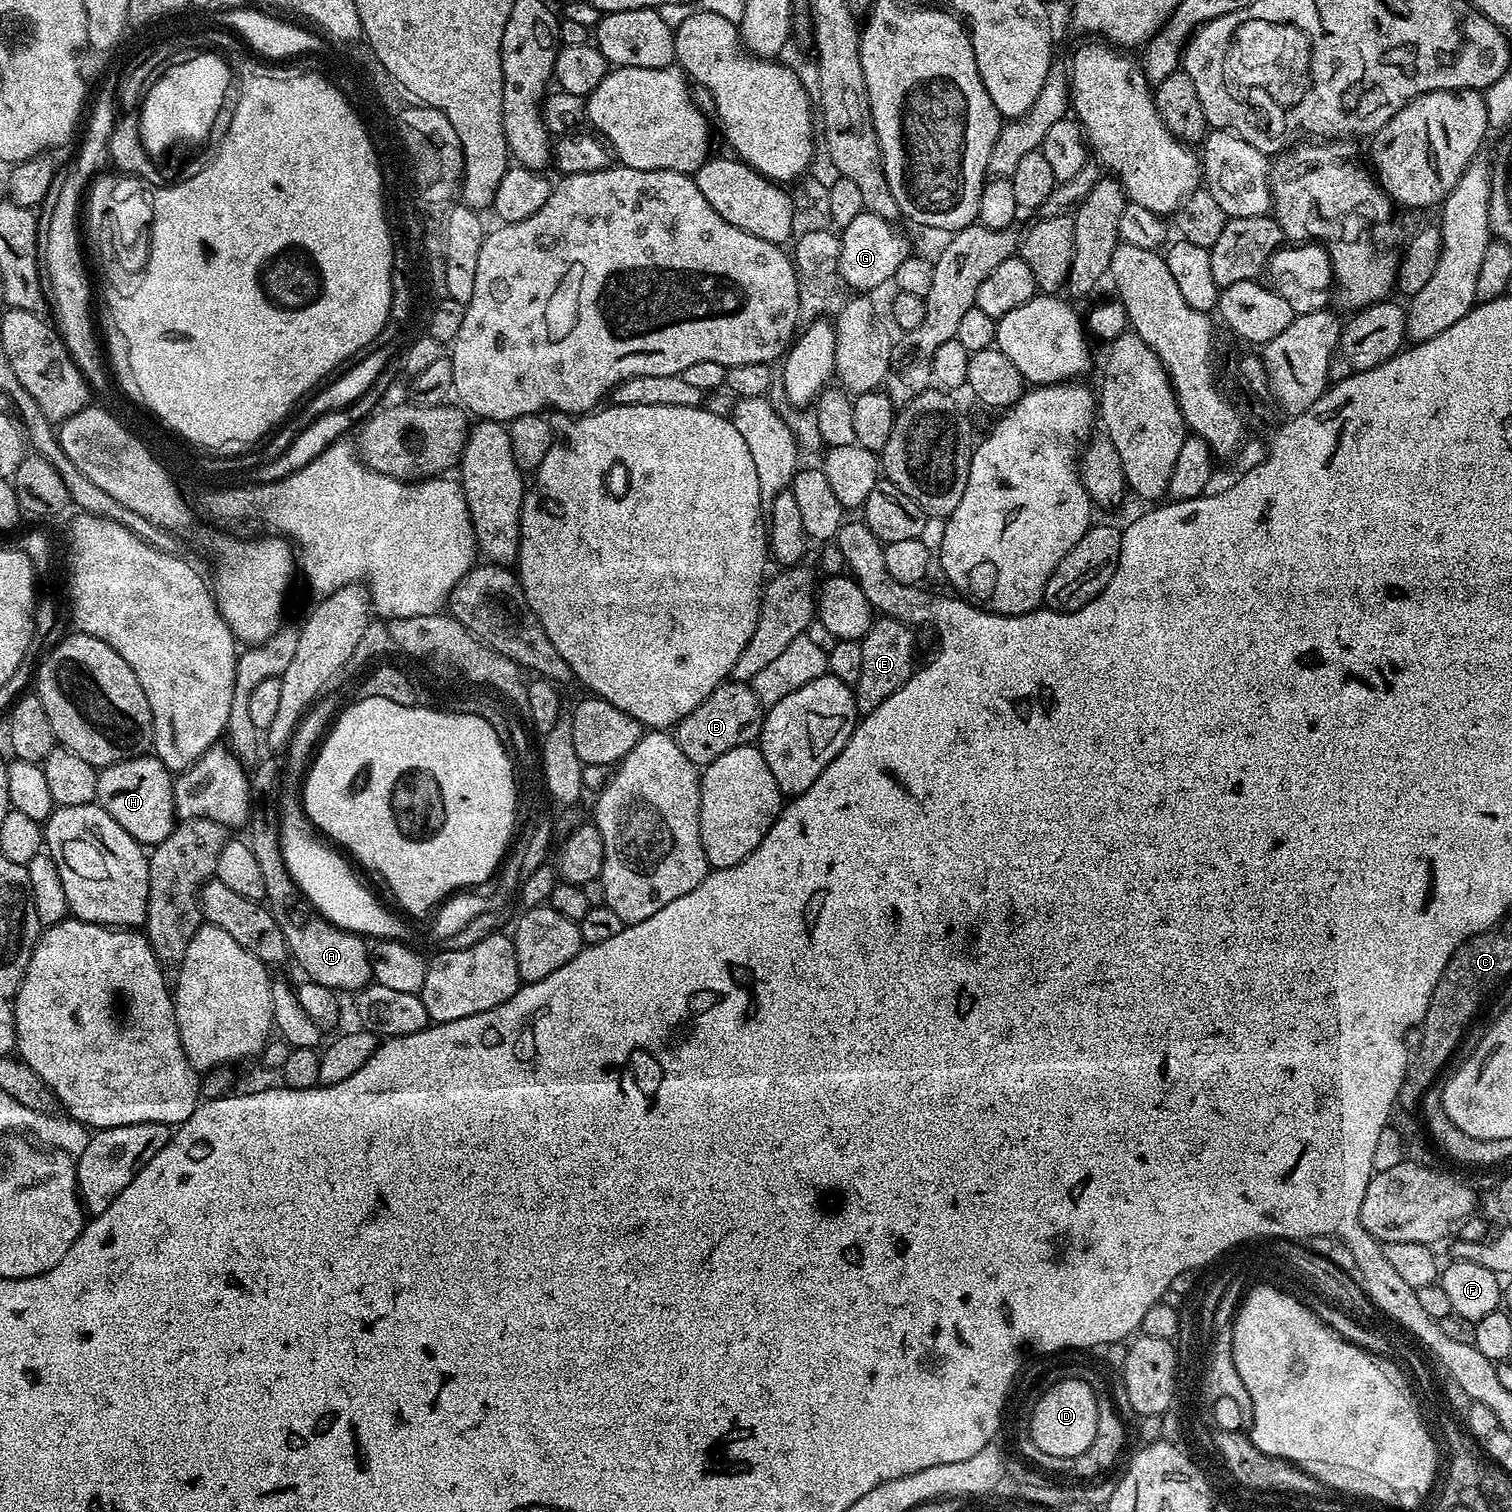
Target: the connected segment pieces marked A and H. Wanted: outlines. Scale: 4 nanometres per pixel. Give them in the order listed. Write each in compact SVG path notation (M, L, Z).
M275 811L265 816L251 817L247 825L246 842L254 850L254 859L258 862L258 871L262 874L264 900L274 922L278 922L278 930L282 930L282 938L286 938L288 955L305 973L307 979L331 988L337 993L355 994L361 988L368 987L372 980L372 958L369 945L363 935L339 928L309 904L296 880L288 873L288 858L285 845L280 835L280 822Z
M154 754L136 756L133 760L120 760L98 772L96 800L100 807L142 846L162 843L178 823L176 807L172 801L173 773Z

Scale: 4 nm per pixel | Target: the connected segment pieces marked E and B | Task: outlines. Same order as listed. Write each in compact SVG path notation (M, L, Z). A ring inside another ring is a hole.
M881 615L873 619L872 628L860 641L862 646L862 675L854 686L856 694L857 713L867 714L878 710L894 690L912 677L914 663L912 654L916 650L916 636L911 632L909 625L902 620L895 620L892 616Z
M729 679L718 685L697 708L690 710L686 718L675 724L678 750L682 750L682 754L686 754L692 764L706 766L714 762L714 758L722 758L726 750L747 744L755 745L760 739L765 711L765 705L754 694L751 683Z

